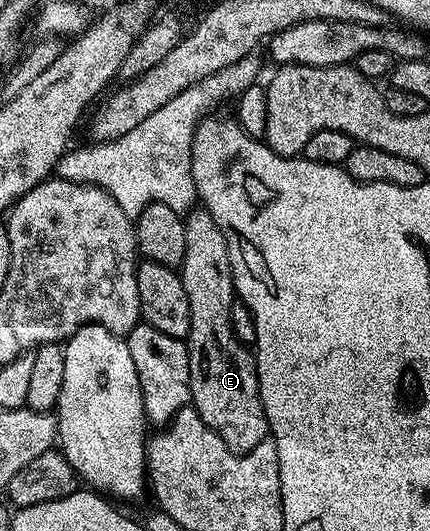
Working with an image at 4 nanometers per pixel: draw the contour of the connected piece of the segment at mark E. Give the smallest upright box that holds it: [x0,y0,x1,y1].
[179,208,269,454]

